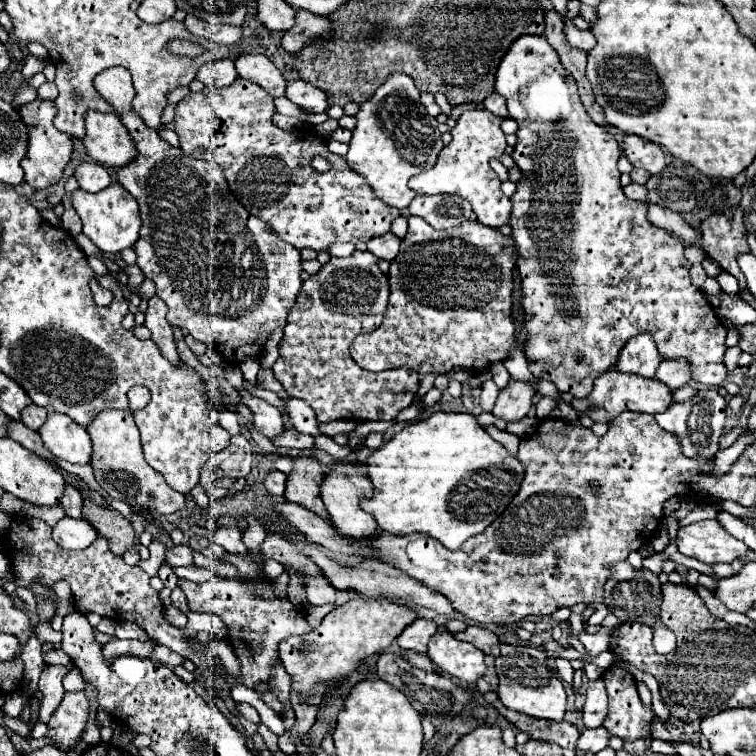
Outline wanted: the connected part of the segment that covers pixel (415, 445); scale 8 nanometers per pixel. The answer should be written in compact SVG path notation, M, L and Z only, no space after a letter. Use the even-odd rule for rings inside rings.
M434 413L432 417L428 417L426 421L420 421L420 423L412 423L412 425L406 425L400 433L396 433L388 443L384 443L378 451L374 451L368 461L368 477L372 481L372 487L374 487L374 493L372 497L362 497L360 499L360 507L370 513L378 527L388 533L388 535L410 535L410 533L424 533L436 541L440 541L444 547L448 549L458 549L462 541L466 541L468 537L474 537L478 533L484 533L486 527L510 505L512 497L518 493L520 489L520 481L524 479L524 467L520 467L520 461L516 457L512 457L498 441L494 441L474 419L474 415L468 415L468 413Z

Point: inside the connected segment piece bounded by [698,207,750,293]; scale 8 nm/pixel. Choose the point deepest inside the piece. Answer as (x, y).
(723, 237)

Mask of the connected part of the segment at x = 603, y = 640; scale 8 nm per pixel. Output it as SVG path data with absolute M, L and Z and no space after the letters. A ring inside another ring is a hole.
M600 627L600 629L594 629L594 633L590 631L580 631L578 633L578 639L584 643L586 651L588 653L602 653L602 651L608 651L608 645L610 645L610 629L608 627Z

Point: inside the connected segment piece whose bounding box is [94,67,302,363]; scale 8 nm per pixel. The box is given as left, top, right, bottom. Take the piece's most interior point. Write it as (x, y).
(224, 275)

